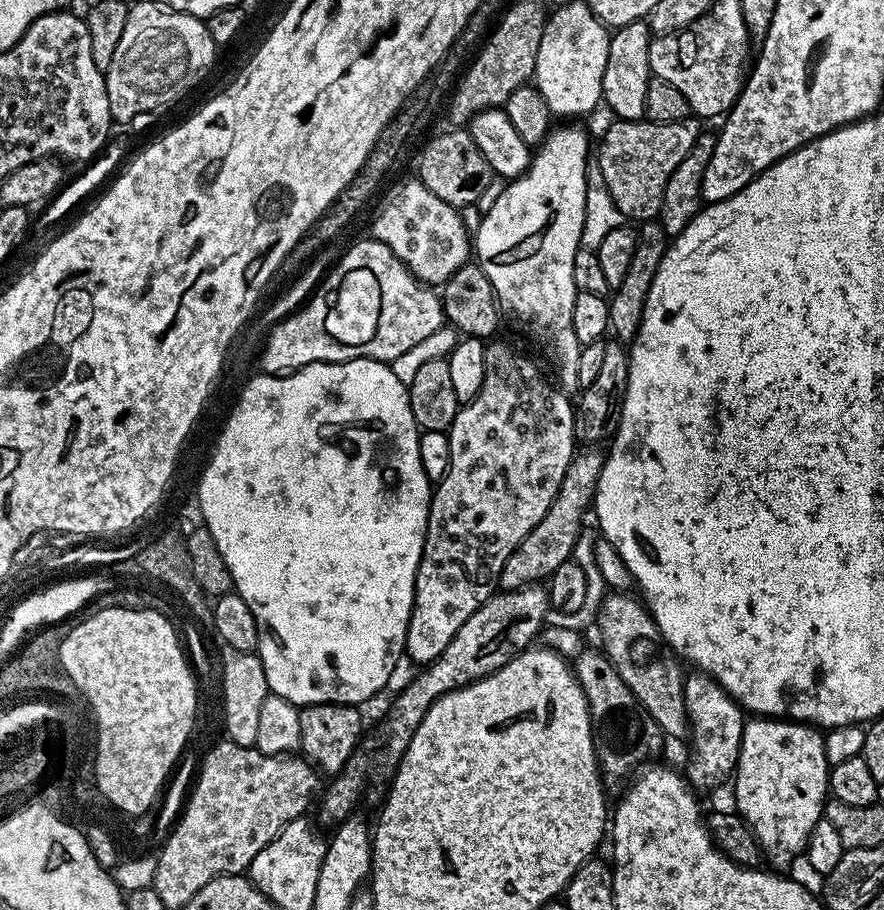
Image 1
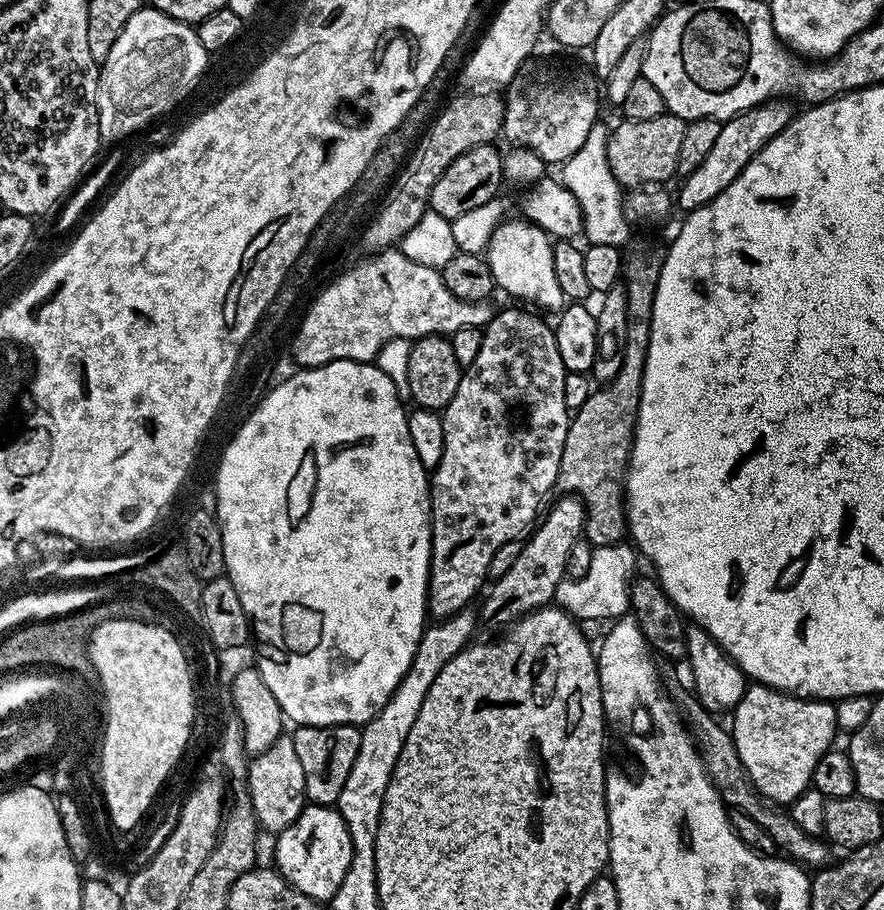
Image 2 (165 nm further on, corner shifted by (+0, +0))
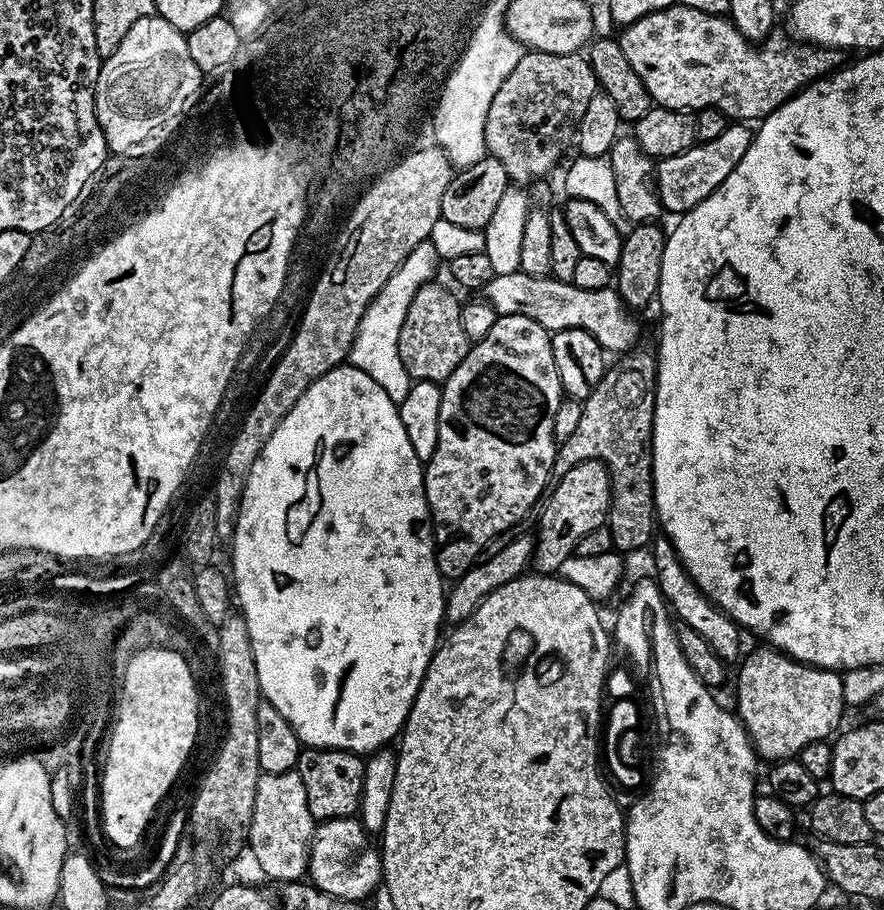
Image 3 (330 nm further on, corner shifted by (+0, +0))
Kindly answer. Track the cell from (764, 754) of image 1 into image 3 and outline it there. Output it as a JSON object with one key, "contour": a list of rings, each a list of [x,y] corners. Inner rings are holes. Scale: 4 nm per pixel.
{"contour":[[[763,647],[754,649],[749,656],[747,653],[739,661],[740,673],[737,676],[735,673],[734,676],[734,684],[736,680],[734,712],[747,730],[749,741],[761,761],[791,760],[799,757],[800,751],[810,746],[810,742],[828,740],[841,727],[840,715],[846,712],[842,698],[841,673],[832,672],[828,668],[811,668],[800,660],[793,660],[791,656],[780,652],[777,648]]]}

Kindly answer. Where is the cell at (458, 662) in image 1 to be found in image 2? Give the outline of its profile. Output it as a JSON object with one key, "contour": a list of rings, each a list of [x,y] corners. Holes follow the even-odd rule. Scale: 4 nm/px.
{"contour":[[[564,494],[559,499],[552,509],[547,509],[548,517],[546,512],[535,531],[519,545],[520,553],[509,562],[508,569],[496,581],[491,581],[492,589],[490,584],[487,589],[488,597],[487,592],[483,597],[484,605],[478,608],[481,621],[497,620],[498,623],[504,624],[503,626],[508,626],[528,613],[553,603],[558,589],[566,579],[570,546],[574,546],[574,542],[581,539],[586,528],[586,513],[580,498]]]}

